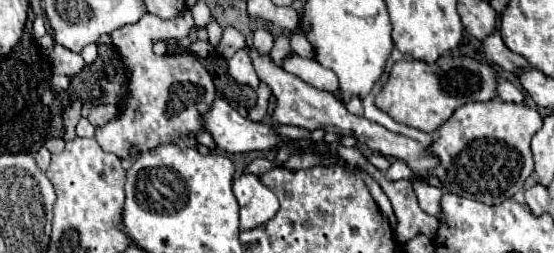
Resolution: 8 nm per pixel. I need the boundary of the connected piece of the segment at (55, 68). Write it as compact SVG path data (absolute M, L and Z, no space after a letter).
M57 43L54 45L53 53L49 55L49 63L51 63L53 75L67 75L67 77L73 77L75 73L79 73L85 67L83 57L79 57L77 53L73 53Z

